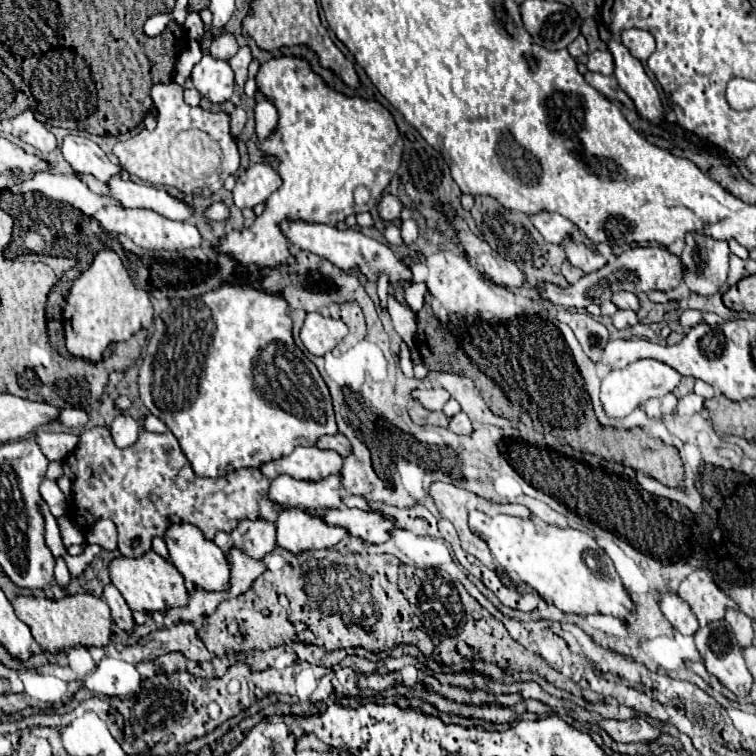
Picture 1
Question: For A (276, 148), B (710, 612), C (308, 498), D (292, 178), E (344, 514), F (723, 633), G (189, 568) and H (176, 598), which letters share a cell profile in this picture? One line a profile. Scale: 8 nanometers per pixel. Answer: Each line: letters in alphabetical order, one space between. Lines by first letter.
A D
B
C
E
F
G
H

